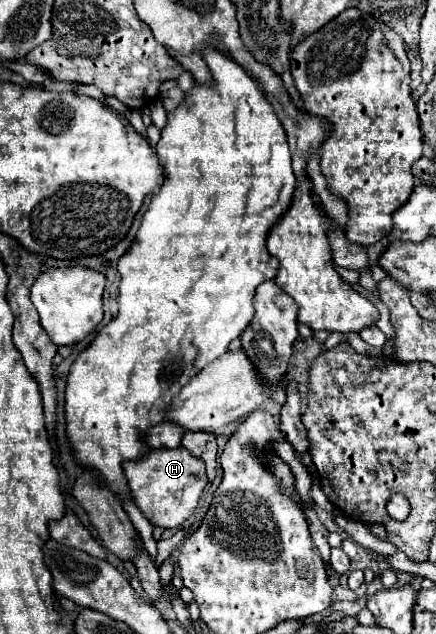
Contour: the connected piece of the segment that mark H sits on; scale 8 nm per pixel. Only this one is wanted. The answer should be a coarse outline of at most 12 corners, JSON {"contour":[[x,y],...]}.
{"contour":[[185,447],[123,471],[151,525],[179,527],[207,485]]}

